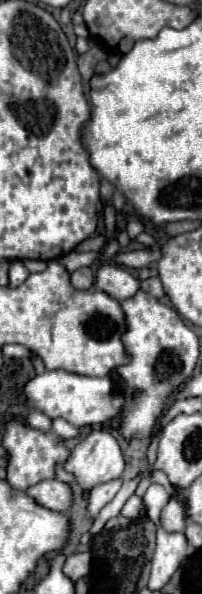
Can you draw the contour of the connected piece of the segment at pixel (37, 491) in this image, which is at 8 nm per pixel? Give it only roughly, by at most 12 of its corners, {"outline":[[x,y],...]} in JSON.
{"outline":[[46,479],[28,489],[40,505],[68,513],[72,487]]}

